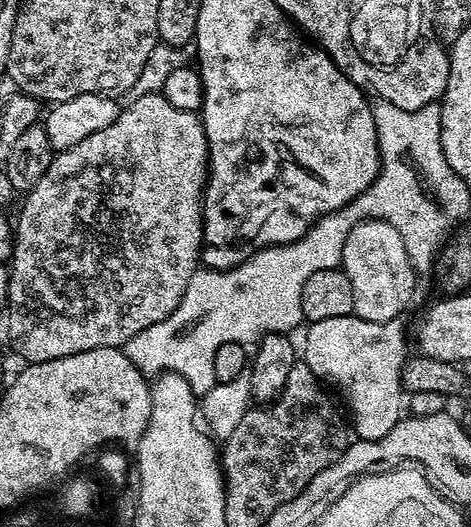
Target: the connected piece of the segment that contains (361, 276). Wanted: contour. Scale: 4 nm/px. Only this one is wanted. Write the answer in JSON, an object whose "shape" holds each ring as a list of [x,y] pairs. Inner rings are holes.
{"shape":[[[363,220],[354,226],[354,230],[350,230],[344,247],[342,271],[350,278],[350,286],[354,286],[354,313],[362,320],[396,320],[404,304],[410,303],[412,295],[416,292],[418,273],[413,270],[410,258],[406,254],[402,234],[398,234],[398,230],[394,230],[394,226],[390,226],[385,220]]]}

